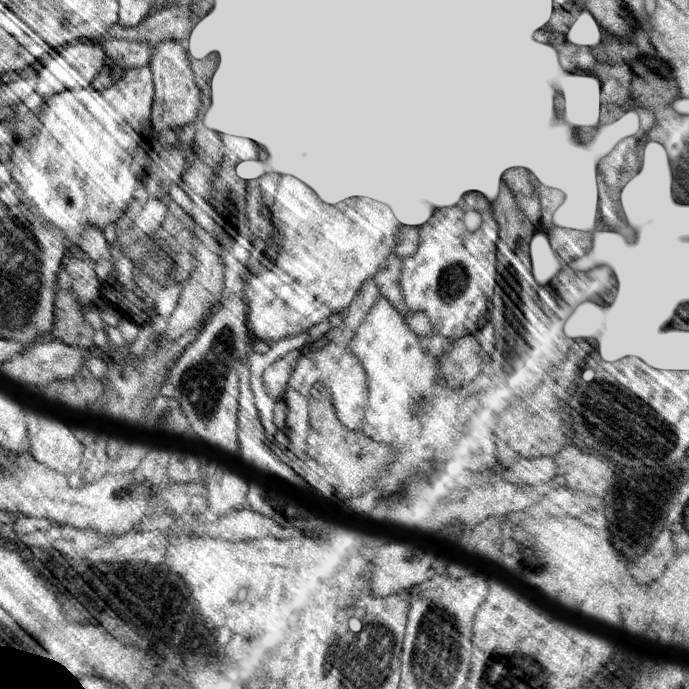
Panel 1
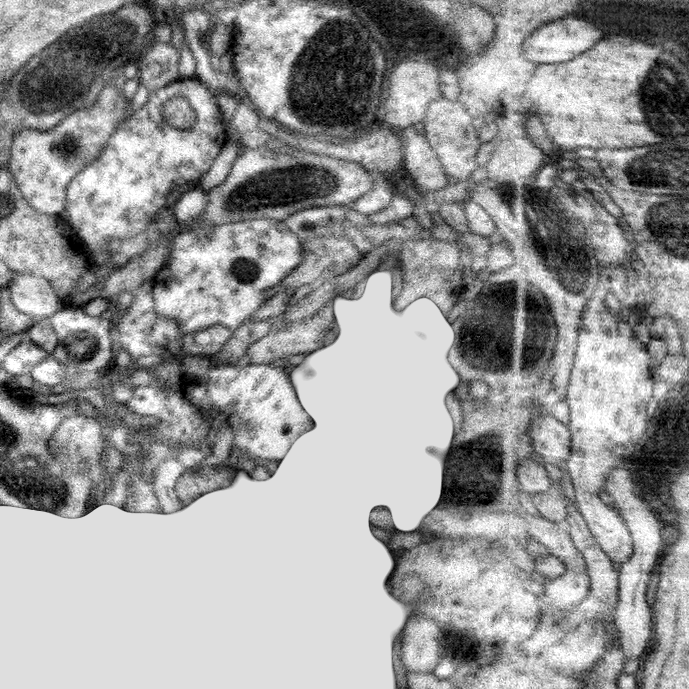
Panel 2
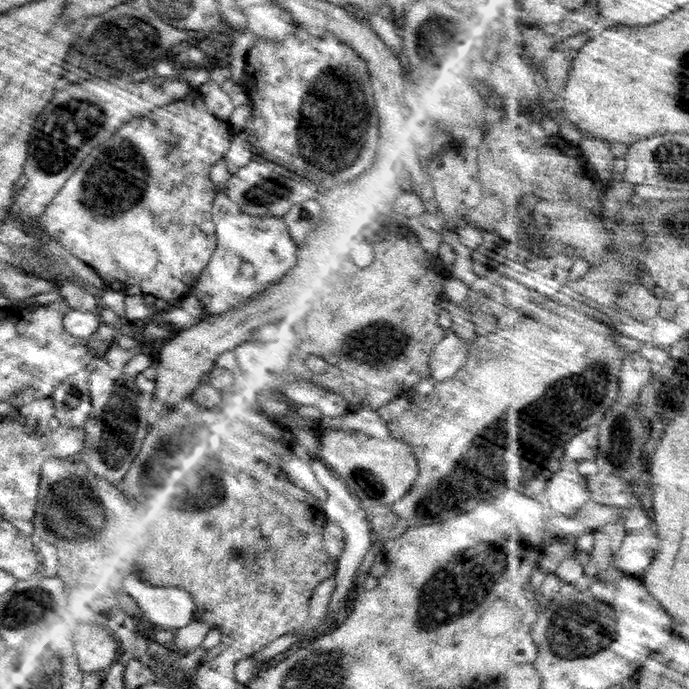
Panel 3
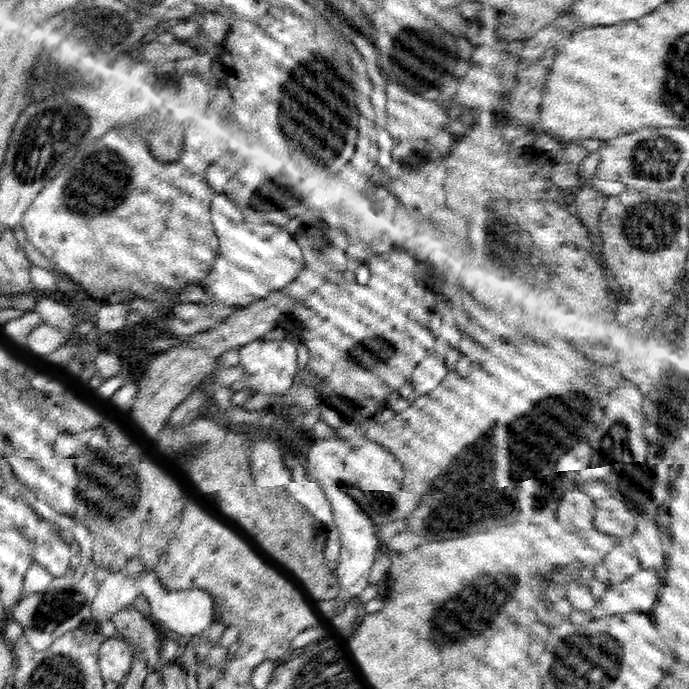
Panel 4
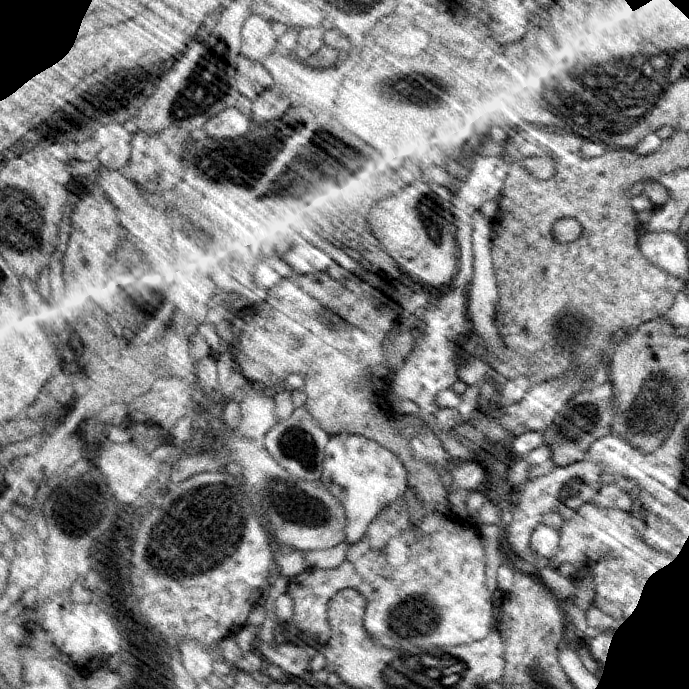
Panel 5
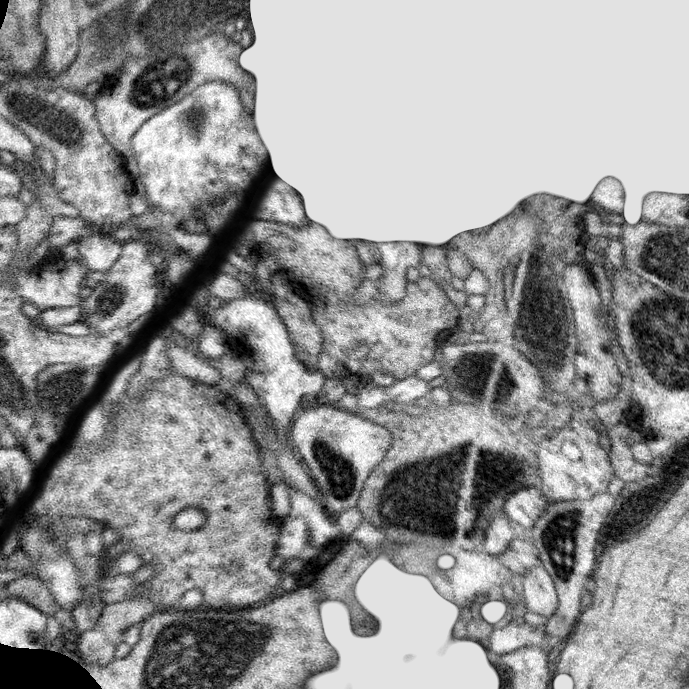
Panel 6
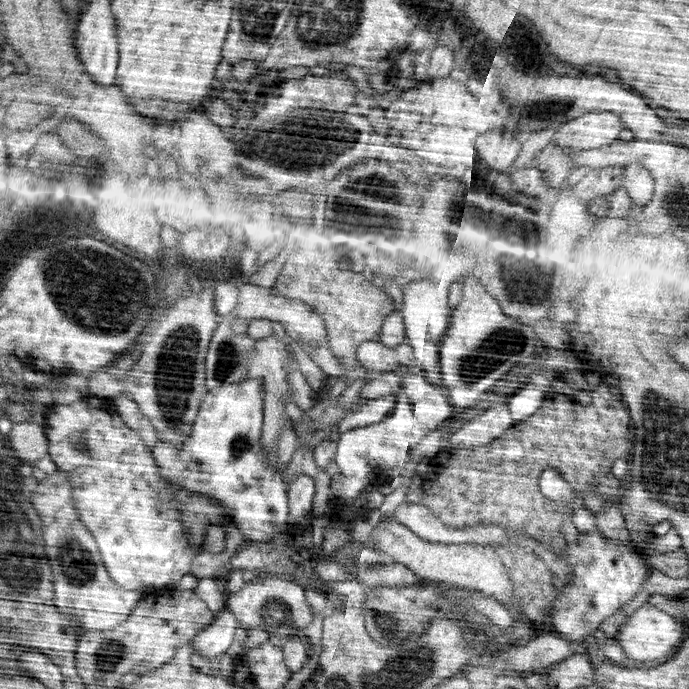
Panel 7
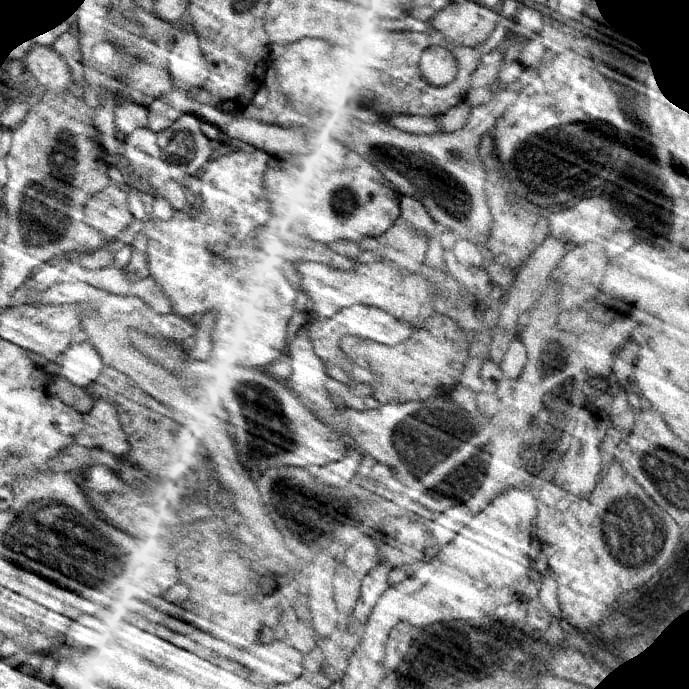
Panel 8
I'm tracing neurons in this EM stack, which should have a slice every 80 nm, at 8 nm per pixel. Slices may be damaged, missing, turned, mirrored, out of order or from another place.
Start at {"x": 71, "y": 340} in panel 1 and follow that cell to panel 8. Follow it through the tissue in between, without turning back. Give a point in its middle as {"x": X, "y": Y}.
{"x": 155, "y": 468}

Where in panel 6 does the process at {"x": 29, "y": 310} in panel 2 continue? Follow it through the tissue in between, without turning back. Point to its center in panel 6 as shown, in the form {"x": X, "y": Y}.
{"x": 99, "y": 253}

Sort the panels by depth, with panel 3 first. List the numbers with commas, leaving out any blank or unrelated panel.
3, 4, 5, 6, 7, 2, 8, 1

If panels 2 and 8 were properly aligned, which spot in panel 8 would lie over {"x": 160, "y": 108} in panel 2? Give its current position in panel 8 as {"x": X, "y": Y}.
{"x": 431, "y": 49}

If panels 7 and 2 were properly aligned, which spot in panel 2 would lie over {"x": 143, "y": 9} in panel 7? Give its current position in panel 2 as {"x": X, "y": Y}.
{"x": 615, "y": 72}

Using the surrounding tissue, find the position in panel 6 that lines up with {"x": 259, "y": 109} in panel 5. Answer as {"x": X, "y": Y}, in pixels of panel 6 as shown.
{"x": 509, "y": 534}

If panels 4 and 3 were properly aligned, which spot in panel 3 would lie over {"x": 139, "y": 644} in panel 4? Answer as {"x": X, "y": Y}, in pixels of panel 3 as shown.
{"x": 120, "y": 633}

